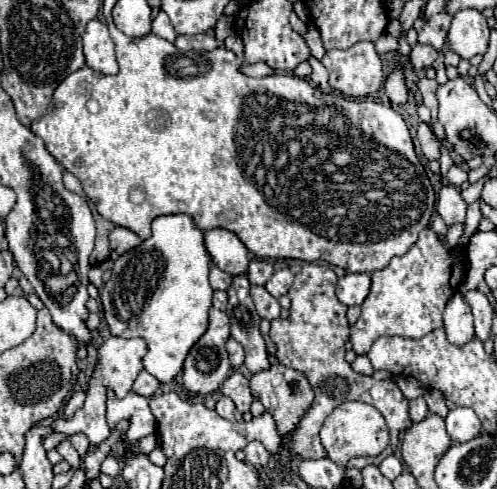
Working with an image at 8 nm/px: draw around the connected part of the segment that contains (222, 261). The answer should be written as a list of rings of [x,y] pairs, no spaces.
[[[210,229],[204,233],[204,243],[208,249],[208,255],[212,263],[230,273],[230,275],[240,275],[246,273],[250,257],[248,249],[244,243],[228,229]]]

